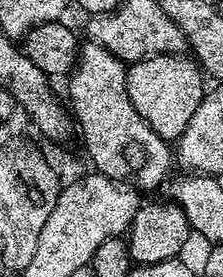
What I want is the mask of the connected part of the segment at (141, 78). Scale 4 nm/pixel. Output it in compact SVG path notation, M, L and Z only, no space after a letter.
M182 54L156 55L132 64L125 73L127 93L131 97L131 105L135 105L135 113L139 113L146 125L166 141L180 138L207 94L200 66L192 58L185 58Z

